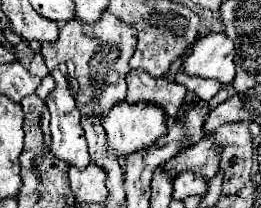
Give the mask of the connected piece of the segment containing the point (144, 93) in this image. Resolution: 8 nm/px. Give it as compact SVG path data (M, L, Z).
M132 69L126 77L128 83L128 103L148 101L164 109L168 117L176 117L178 109L184 105L186 87L180 83L172 83L166 77L152 77L144 69Z

